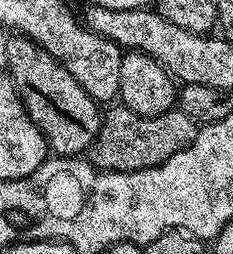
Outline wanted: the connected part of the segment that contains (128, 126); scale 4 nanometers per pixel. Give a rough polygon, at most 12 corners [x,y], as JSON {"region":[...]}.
{"region":[[107,108],[93,164],[131,173],[192,144],[198,122]]}

